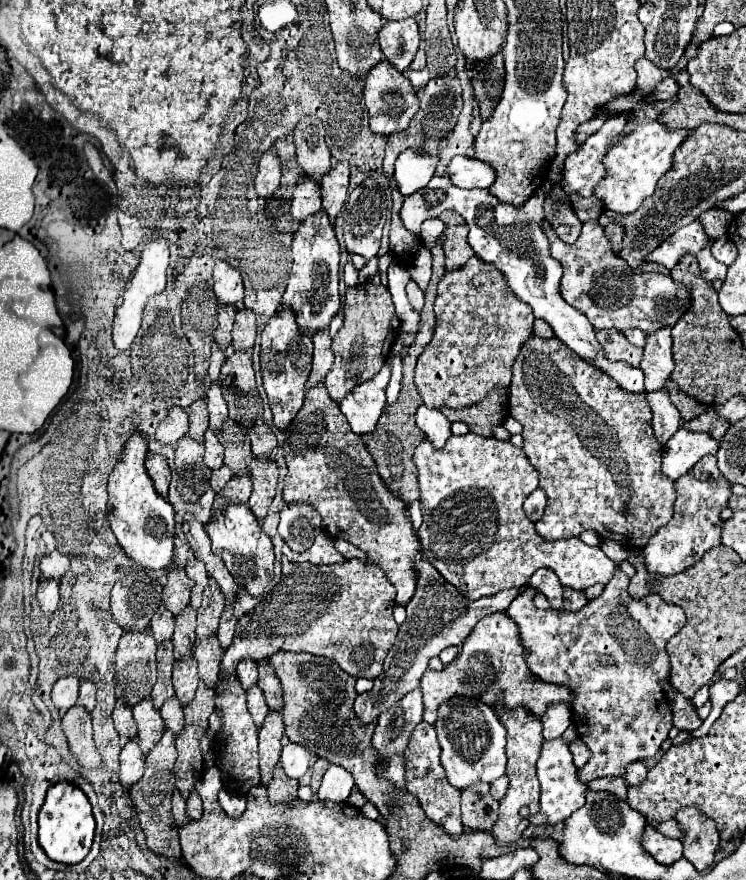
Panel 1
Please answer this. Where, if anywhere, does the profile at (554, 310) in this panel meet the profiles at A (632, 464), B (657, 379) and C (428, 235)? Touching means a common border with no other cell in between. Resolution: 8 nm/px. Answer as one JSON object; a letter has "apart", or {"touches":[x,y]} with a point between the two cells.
{"A":{"touches":[595,366]},"B":{"touches":[643,378]},"C":{"touches":[424,220]}}

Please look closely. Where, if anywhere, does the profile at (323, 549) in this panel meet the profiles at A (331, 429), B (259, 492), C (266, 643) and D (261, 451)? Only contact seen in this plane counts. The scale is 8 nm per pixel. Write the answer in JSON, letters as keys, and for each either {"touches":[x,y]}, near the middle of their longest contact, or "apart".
{"A":{"touches":[327,534]},"B":"apart","C":{"touches":[321,564]},"D":"apart"}

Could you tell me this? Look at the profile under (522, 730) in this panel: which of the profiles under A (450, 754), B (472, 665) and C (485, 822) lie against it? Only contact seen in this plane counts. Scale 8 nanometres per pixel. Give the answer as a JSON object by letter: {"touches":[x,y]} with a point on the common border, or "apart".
{"A":{"touches":[505,743]},"B":{"touches":[516,707]},"C":{"touches":[497,816]}}

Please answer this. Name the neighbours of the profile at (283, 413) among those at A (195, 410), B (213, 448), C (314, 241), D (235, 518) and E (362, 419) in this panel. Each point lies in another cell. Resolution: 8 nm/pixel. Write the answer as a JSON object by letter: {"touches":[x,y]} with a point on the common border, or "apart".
{"A":"apart","B":"apart","C":{"touches":[296,320]},"D":"apart","E":"apart"}

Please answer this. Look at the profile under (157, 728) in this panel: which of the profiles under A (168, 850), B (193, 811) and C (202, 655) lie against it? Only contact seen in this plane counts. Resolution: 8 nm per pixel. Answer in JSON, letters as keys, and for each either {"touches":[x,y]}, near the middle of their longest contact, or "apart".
{"A":{"touches":[157,743]},"B":"apart","C":"apart"}

